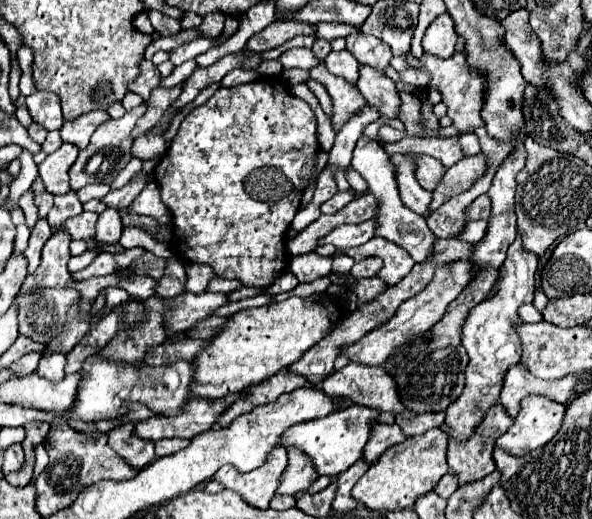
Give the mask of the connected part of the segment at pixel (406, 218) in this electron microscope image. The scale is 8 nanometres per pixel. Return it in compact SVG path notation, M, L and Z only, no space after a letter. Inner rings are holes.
M362 136L356 142L350 167L362 174L362 178L370 186L370 192L378 200L378 208L376 208L376 216L374 216L374 222L378 222L378 236L382 236L382 238L386 238L386 240L402 246L404 250L408 250L408 254L416 262L424 262L428 258L428 254L432 252L434 234L426 226L426 218L422 218L420 214L414 214L406 206L402 206L402 200L398 196L396 178L394 178L394 168L390 164L389 155L376 142L372 142L372 140L368 140L368 138Z

